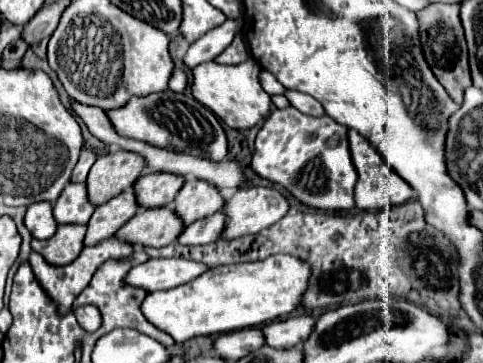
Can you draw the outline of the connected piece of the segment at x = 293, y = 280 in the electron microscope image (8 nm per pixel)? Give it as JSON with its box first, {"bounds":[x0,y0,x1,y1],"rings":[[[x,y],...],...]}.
{"bounds":[142,254,312,344],"rings":[[[272,254],[256,262],[240,262],[218,266],[196,280],[172,290],[150,292],[142,304],[142,312],[156,328],[168,332],[178,344],[206,334],[222,334],[260,326],[276,318],[292,314],[300,308],[302,294],[308,290],[312,266],[290,254]]]}

